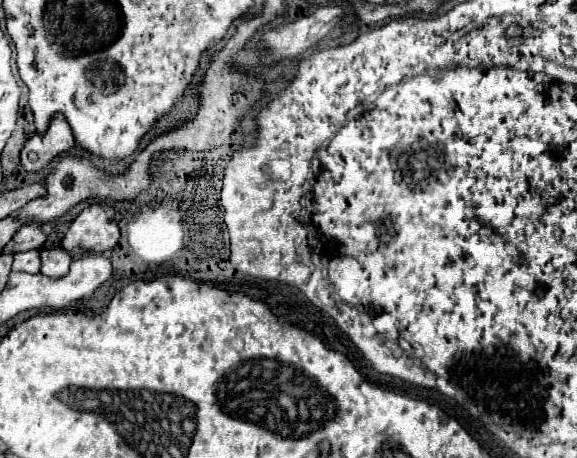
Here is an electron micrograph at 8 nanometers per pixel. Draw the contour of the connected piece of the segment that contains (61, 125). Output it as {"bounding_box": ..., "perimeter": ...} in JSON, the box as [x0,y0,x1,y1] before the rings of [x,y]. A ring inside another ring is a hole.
{"bounding_box":[21,114,75,172],"perimeter":[[[63,114],[51,118],[45,134],[33,134],[21,150],[21,164],[27,172],[35,172],[37,166],[47,166],[51,158],[75,146],[75,136]]]}

